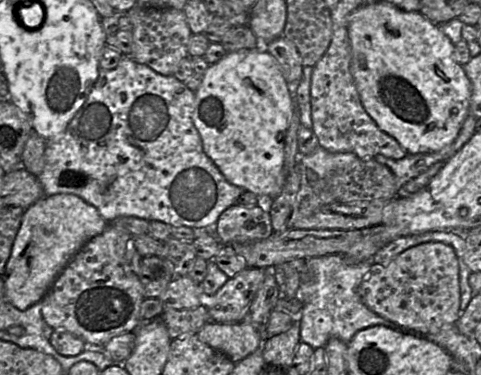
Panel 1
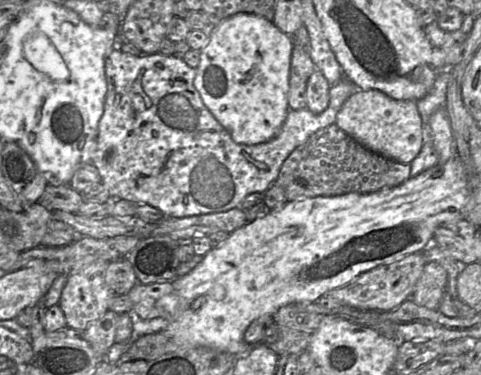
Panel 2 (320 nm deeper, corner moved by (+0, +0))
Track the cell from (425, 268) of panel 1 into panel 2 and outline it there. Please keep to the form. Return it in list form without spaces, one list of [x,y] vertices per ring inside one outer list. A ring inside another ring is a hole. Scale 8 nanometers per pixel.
[[[436,261],[427,262],[410,297],[417,305],[437,310],[446,292],[448,273]]]

